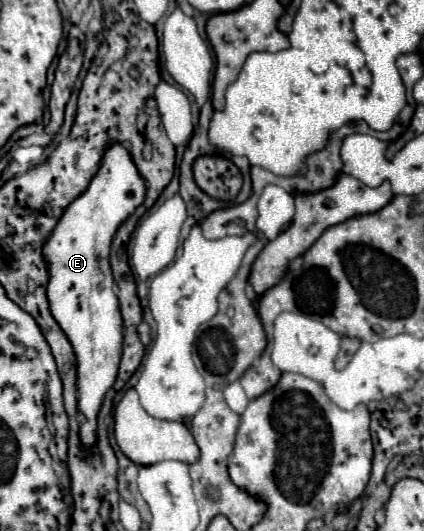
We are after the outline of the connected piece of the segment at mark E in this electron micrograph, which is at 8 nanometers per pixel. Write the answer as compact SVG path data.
M114 144L106 150L102 166L88 190L66 208L44 244L44 256L50 264L50 282L46 290L50 310L78 358L78 410L88 418L88 422L80 426L84 446L92 446L96 440L96 416L104 394L116 380L122 356L122 316L108 252L118 226L144 202L144 194L146 184L128 150L122 144Z

